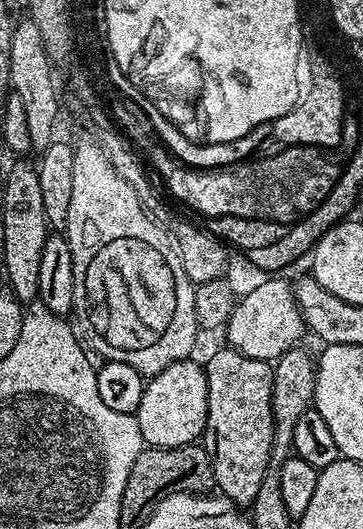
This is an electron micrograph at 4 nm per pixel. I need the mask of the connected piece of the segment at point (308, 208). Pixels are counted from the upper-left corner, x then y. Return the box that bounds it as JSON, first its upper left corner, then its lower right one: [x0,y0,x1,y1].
[151,147,337,226]

